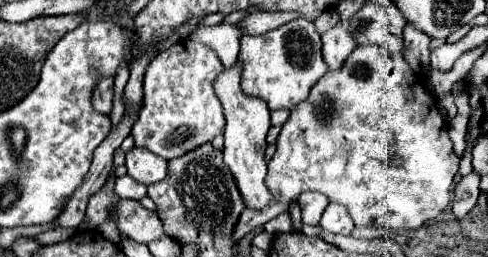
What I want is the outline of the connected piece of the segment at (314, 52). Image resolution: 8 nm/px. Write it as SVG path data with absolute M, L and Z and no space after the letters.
M304 17L262 35L244 35L238 55L240 63L244 65L244 93L264 99L270 109L290 109L292 105L304 101L310 87L318 81L318 77L322 77L322 73L328 71L320 47L320 33L316 31L316 25Z

